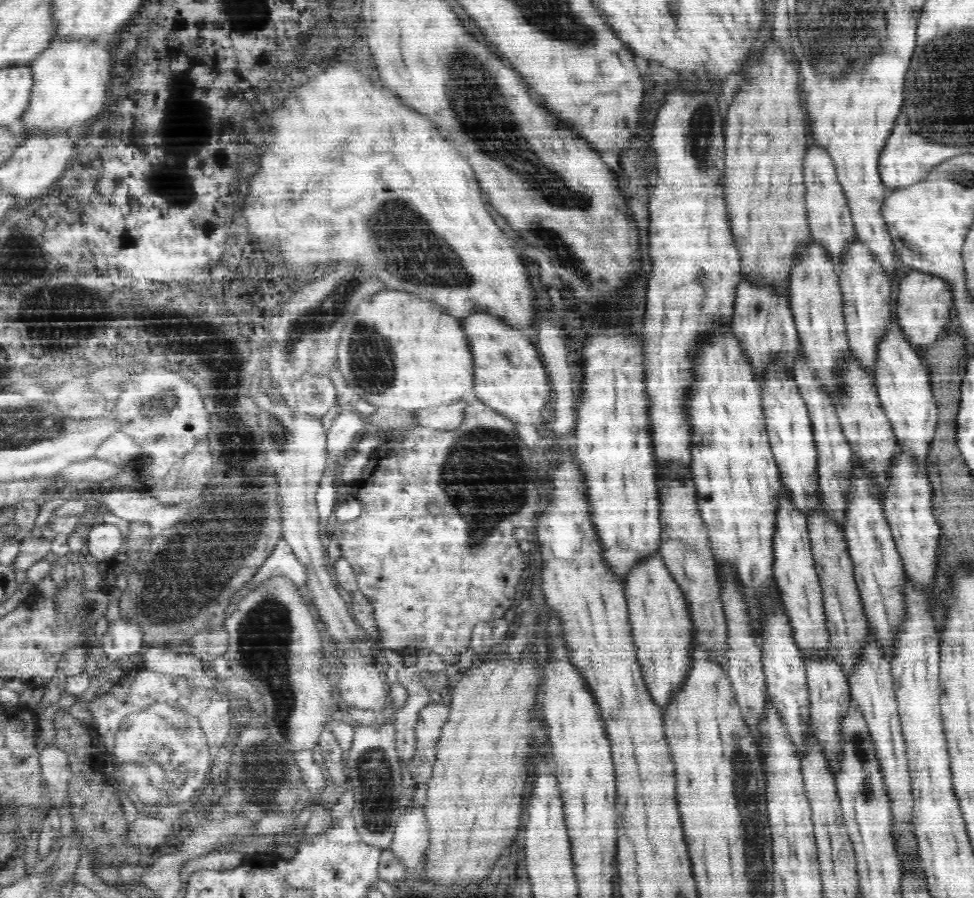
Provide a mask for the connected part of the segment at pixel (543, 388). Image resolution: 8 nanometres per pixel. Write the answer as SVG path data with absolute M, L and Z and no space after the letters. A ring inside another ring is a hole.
M486 313L462 319L462 325L473 353L474 380L472 398L482 401L486 406L506 414L510 420L521 425L542 424L542 408L548 404L550 386L544 363L530 342L498 317Z

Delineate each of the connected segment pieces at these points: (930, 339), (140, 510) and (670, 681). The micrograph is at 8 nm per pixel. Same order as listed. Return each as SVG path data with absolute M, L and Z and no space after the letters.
M908 271L899 284L896 296L896 316L901 331L905 333L915 349L931 346L942 336L944 328L949 325L950 307L954 304L954 292L948 279L934 273Z
M114 490L102 496L94 496L93 502L100 505L103 511L115 514L129 523L146 520L148 524L152 524L156 535L160 530L170 529L170 524L174 524L181 516L179 509L172 505L160 506L158 500L150 498L148 494L140 494L138 490Z
M659 553L640 562L624 583L629 621L643 680L655 706L662 710L669 703L690 670L694 654L694 626L682 589L667 570Z

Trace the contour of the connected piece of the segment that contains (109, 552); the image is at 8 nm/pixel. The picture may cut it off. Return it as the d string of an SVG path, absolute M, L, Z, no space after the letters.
M114 524L94 525L88 533L88 551L98 562L114 559L122 544L122 532Z

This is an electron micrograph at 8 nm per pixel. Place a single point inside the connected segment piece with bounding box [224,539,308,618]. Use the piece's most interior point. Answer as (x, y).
(282, 561)

